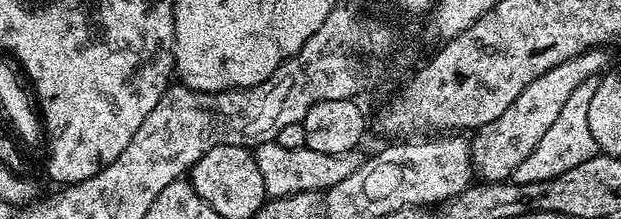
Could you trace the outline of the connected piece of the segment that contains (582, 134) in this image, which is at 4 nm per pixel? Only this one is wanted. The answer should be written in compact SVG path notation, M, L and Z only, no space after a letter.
M586 77L572 95L568 95L568 103L560 107L560 115L556 115L556 123L544 131L544 139L536 143L532 155L516 167L513 180L516 183L540 183L544 179L556 179L556 175L564 175L564 171L572 171L572 167L580 167L588 159L592 159L599 147L594 142L592 131L588 127L588 103L592 103L592 95L596 95L598 77Z

